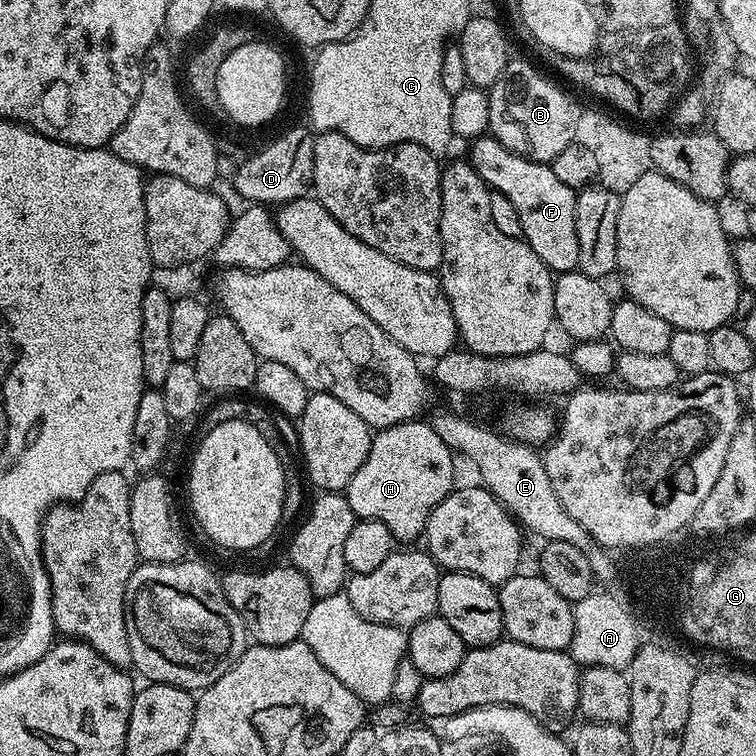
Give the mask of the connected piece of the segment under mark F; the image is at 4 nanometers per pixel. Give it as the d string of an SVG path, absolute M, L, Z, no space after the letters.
M491 134L471 141L470 148L470 163L488 183L489 189L506 194L506 198L514 202L514 210L518 210L518 218L522 222L522 238L531 246L534 254L538 254L538 258L542 258L544 265L551 268L553 273L577 271L580 259L576 229L576 192L554 175L552 167L506 150L506 146L502 146L502 142L495 140Z

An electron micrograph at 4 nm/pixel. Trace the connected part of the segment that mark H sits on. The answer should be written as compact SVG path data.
M417 418L402 424L391 424L389 428L379 429L372 437L366 462L358 466L358 474L350 478L346 495L350 510L361 520L377 520L390 530L393 541L417 540L424 535L424 527L438 502L442 502L454 490L452 479L456 476L456 464L452 461L454 452L449 449L428 422Z

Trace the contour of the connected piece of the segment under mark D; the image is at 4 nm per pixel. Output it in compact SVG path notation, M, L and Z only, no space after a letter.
M292 128L285 136L278 135L265 144L266 156L257 157L241 163L236 172L236 192L244 202L263 204L265 206L283 206L292 200L298 200L309 195L314 174L314 136L304 128Z

